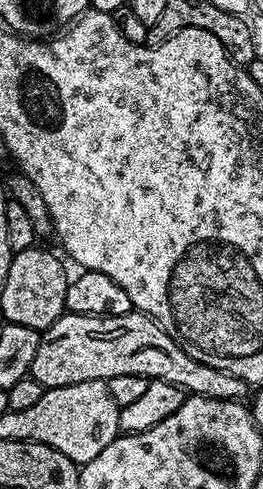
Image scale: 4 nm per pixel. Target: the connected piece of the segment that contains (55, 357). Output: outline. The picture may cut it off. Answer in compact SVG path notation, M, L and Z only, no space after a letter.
M65 311L63 315L52 324L49 329L43 330L38 343L38 352L34 355L34 363L32 364L31 377L43 387L43 389L57 389L58 387L70 387L74 383L86 383L87 381L107 382L114 375L142 375L149 379L159 379L176 385L179 389L187 391L189 394L197 397L213 397L214 399L222 399L223 401L240 401L243 398L246 383L238 375L222 371L218 367L210 367L206 363L198 363L194 359L190 359L190 355L186 355L186 351L174 339L170 339L170 335L166 335L166 331L162 331L162 327L156 321L152 321L148 314L137 313L135 311L126 315L118 315L117 317L91 317L90 315L78 315L77 313L69 313Z

